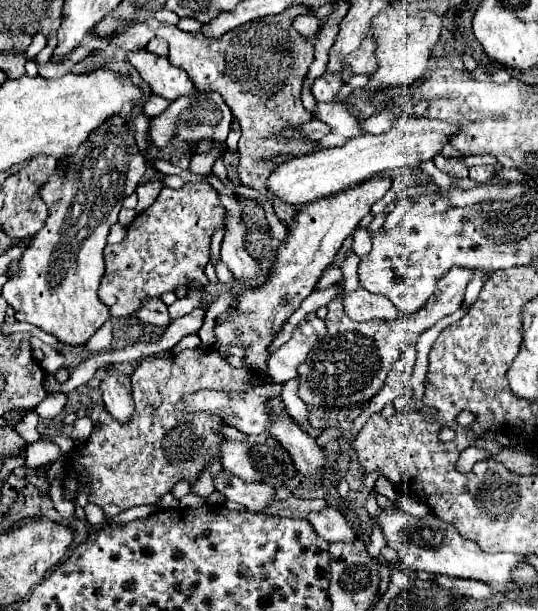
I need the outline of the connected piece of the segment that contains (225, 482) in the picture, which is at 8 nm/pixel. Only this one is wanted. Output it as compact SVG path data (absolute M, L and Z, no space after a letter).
M224 470L218 478L216 478L216 490L222 492L226 496L226 500L236 502L246 506L250 512L262 512L264 508L268 508L274 500L278 500L276 490L272 490L266 484L246 484L240 478L236 478L234 474L230 474L228 470Z

